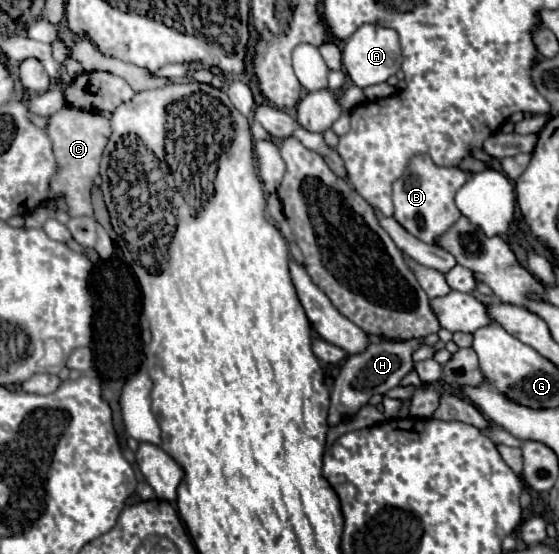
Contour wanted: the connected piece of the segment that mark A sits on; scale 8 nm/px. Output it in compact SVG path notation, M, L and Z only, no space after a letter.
M363 24L355 30L351 38L347 38L343 46L343 66L349 74L349 78L359 86L373 86L379 82L385 82L389 76L394 76L400 70L402 63L402 51L399 36L393 28L377 26L377 24Z

